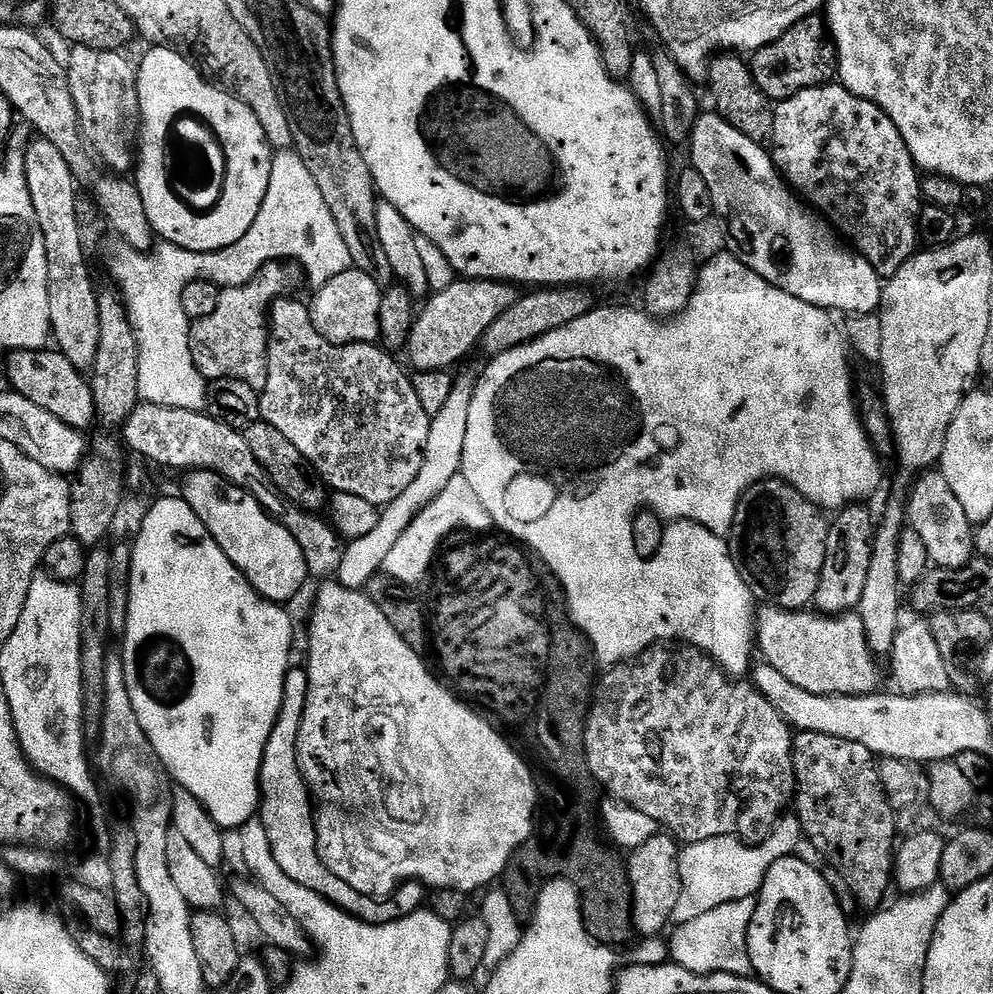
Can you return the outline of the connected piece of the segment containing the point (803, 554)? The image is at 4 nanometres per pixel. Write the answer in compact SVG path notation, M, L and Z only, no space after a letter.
M759 480L757 484L751 484L738 502L738 510L734 514L734 526L732 535L728 540L728 548L732 552L734 562L738 566L738 574L742 574L742 582L752 591L757 601L774 608L785 608L788 612L798 612L807 609L815 601L818 582L822 578L822 566L826 566L826 542L828 541L829 517L814 502L810 502L794 486L790 486L785 480Z

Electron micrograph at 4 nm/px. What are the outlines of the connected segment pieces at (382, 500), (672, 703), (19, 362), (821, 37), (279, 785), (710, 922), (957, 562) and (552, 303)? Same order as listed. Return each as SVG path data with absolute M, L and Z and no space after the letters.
M292 299L274 301L267 317L268 377L260 397L260 419L302 450L332 492L355 494L377 506L388 505L421 479L432 417L422 410L412 376L404 373L393 353L379 343L331 344L318 334L309 305Z
M653 647L630 661L609 667L605 671L608 673L599 677L588 713L588 729L584 735L584 749L593 781L599 784L611 799L620 800L623 804L632 806L634 810L642 810L642 814L648 815L649 818L654 818L654 822L658 822L661 829L675 836L681 845L687 846L706 842L710 838L727 836L741 842L766 840L785 815L784 807L793 803L796 794L796 771L792 757L793 729L755 686L729 676L712 657L703 654L687 656L684 652L667 652L664 648L667 647Z
M12 350L8 356L8 380L11 391L22 394L34 402L34 406L42 406L54 418L62 418L66 426L88 430L97 423L96 403L89 377L81 369L70 362L58 350Z
M813 14L802 18L782 38L762 46L751 53L750 67L754 74L754 82L773 102L789 100L794 94L811 88L821 88L837 75L838 61L836 46L830 39L825 17Z
M293 667L286 674L286 678L284 679L284 693L282 694L282 706L280 707L280 713L278 714L278 718L274 722L274 730L270 730L270 738L266 742L266 750L264 751L264 757L262 758L262 766L260 767L260 802L258 805L258 819L266 830L266 838L270 838L270 850L274 854L274 862L278 862L278 866L282 866L282 871L288 875L289 878L294 878L294 882L298 882L298 886L306 886L306 890L310 890L314 894L318 894L324 900L329 900L330 903L336 904L340 909L344 912L349 912L351 916L356 917L358 920L365 920L367 924L389 924L390 922L394 922L395 920L400 920L404 916L409 916L410 914L414 914L415 912L421 911L425 907L426 904L426 896L424 900L424 892L426 893L425 885L418 884L415 882L409 882L406 884L401 884L399 888L396 889L395 892L392 893L391 896L380 899L374 899L371 896L363 896L358 890L354 890L347 884L346 882L342 882L335 874L329 870L324 863L322 862L322 858L318 854L318 850L316 849L316 818L314 815L314 801L309 793L308 786L304 782L304 775L300 772L300 759L298 758L298 734L302 730L302 718L306 714L306 698L308 697L308 673L305 671L303 667L296 668Z
M756 896L738 898L734 902L726 902L726 906L718 906L690 922L680 924L677 932L671 933L671 959L679 968L685 968L694 974L734 974L751 977L753 971L752 959L748 953L748 931L755 909Z
M929 470L919 477L920 480L906 496L906 524L926 545L929 561L935 567L958 570L964 568L976 556L976 533L970 518L966 518L966 509L958 503L954 490L950 490L950 482L938 470Z
M584 286L540 288L529 292L532 293L529 296L521 295L514 306L510 306L510 310L502 314L502 318L494 321L494 326L486 330L482 341L482 352L484 348L486 355L503 357L518 346L529 344L532 340L556 332L562 326L570 326L570 322L578 322L578 318L585 316L594 307L592 296L588 293L591 291Z

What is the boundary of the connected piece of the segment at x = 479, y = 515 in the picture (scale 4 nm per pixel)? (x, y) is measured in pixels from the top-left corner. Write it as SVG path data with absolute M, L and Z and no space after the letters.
M462 474L453 475L449 480L452 481L446 486L443 485L438 496L413 518L405 533L402 534L402 538L395 543L385 560L383 566L385 575L394 577L399 584L416 586L419 580L426 579L428 571L431 568L433 571L438 553L445 547L445 545L443 546L444 539L451 532L456 532L459 528L465 528L468 532L484 532L487 528L493 527L490 510L486 510L486 506L482 506L482 501L470 486L470 482L466 482L466 478Z

